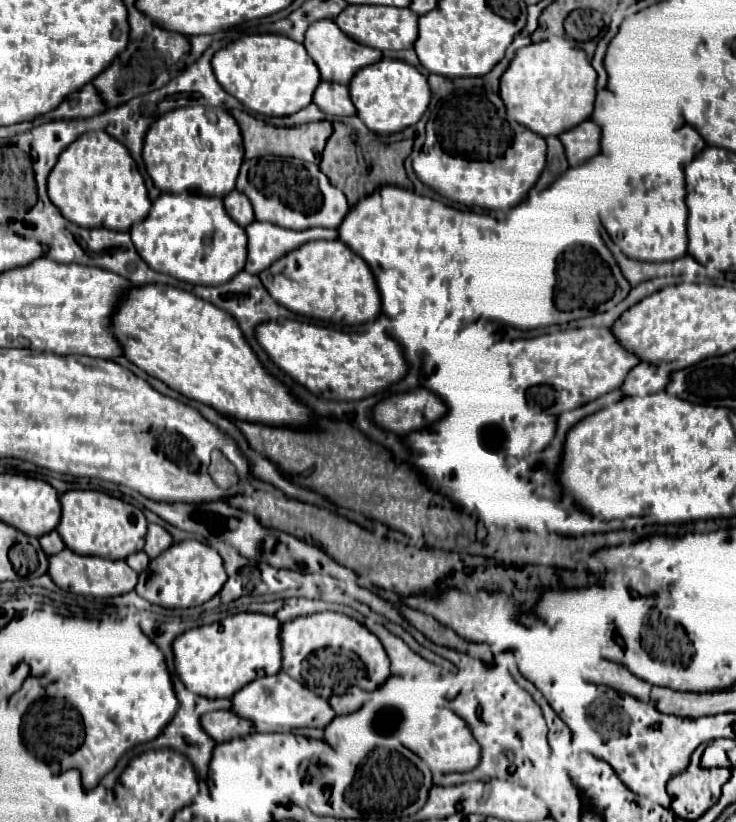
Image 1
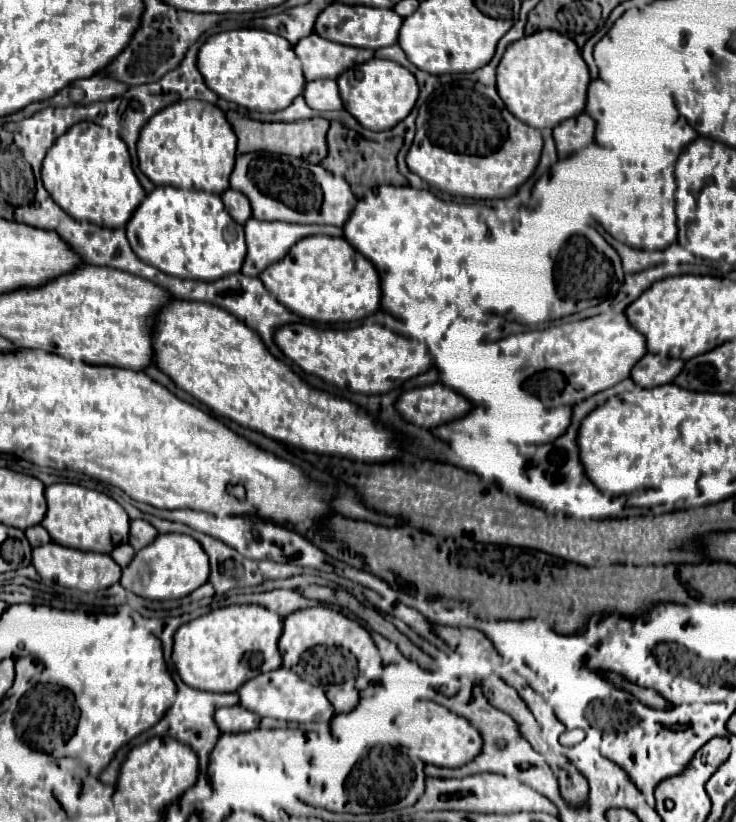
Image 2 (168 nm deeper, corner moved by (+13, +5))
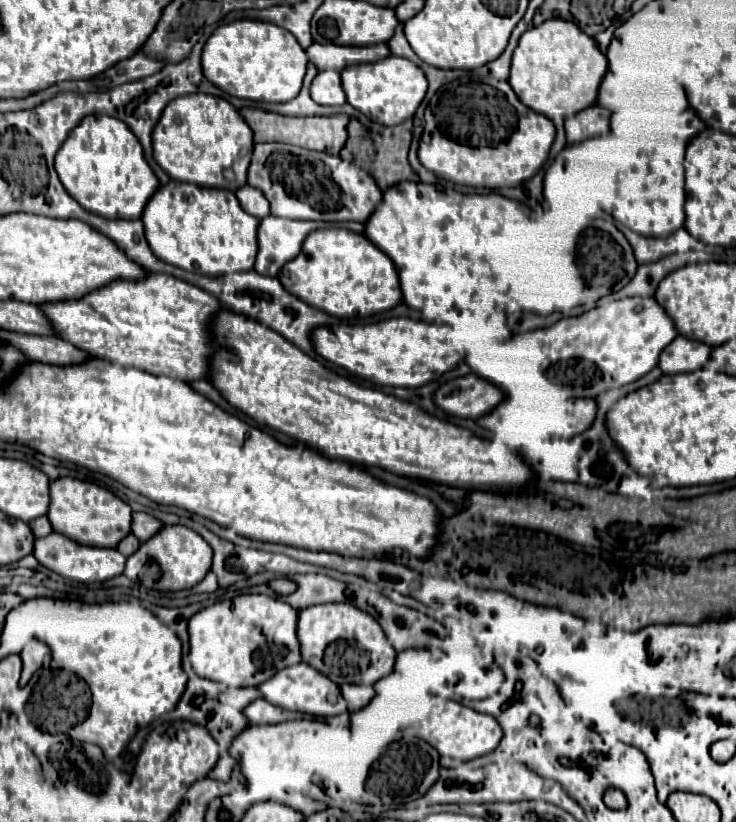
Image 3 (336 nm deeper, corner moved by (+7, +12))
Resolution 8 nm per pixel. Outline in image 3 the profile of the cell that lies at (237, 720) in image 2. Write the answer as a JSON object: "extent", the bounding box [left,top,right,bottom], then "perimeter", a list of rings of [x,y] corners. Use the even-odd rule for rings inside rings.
{"extent":[245,699,287,725],"perimeter":[[[257,699],[253,701],[247,709],[245,715],[249,719],[249,725],[263,725],[263,723],[281,723],[285,721],[287,709],[281,709],[277,705],[271,705],[267,699]],[[277,713],[277,717],[275,717]]]}

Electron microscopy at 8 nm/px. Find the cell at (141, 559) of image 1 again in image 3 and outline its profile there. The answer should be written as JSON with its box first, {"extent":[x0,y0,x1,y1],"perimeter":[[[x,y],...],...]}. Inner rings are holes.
{"extent":[117,535,139,557],"perimeter":[[[133,535],[125,537],[125,539],[117,545],[117,551],[121,551],[125,557],[129,557],[131,553],[135,553],[137,549],[139,549],[139,541],[137,541],[137,537],[133,537]]]}

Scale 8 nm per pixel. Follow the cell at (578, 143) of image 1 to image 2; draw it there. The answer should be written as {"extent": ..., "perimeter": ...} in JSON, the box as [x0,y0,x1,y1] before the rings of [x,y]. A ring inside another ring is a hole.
{"extent":[553,112,595,158],"perimeter":[[[585,112],[555,126],[553,138],[557,144],[559,158],[567,158],[577,150],[587,148],[593,142],[593,132],[595,132],[595,120]]]}

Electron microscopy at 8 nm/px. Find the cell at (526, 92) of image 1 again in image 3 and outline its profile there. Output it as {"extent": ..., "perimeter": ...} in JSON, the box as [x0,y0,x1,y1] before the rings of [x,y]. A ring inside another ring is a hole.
{"extent":[509,18,607,119],"perimeter":[[[553,18],[521,35],[513,53],[509,83],[529,109],[555,119],[593,105],[605,73],[607,57],[601,53],[597,41],[583,33],[573,21]]]}

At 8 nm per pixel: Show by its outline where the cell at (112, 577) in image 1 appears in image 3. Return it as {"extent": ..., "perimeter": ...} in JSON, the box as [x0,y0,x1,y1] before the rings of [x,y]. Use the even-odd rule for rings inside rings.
{"extent":[35,533,125,583],"perimeter":[[[49,533],[47,537],[41,537],[35,541],[35,553],[37,561],[45,565],[47,569],[59,573],[61,577],[81,581],[81,583],[93,583],[93,581],[107,581],[123,573],[125,569],[125,557],[117,549],[101,549],[101,547],[89,547],[89,545],[79,545],[71,541],[69,537],[61,533]]]}

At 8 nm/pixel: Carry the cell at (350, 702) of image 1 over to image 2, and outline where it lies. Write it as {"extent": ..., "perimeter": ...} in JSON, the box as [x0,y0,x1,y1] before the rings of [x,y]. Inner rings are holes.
{"extent":[327,684,359,712],"perimeter":[[[341,684],[339,688],[331,688],[327,692],[327,698],[333,704],[335,712],[349,712],[359,702],[359,694],[351,684]]]}

